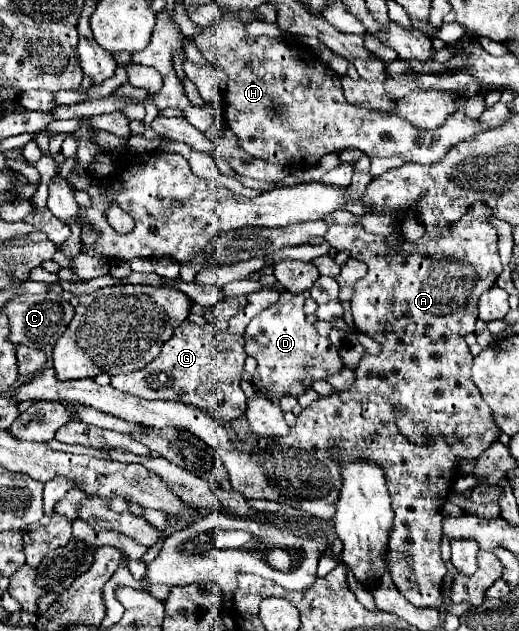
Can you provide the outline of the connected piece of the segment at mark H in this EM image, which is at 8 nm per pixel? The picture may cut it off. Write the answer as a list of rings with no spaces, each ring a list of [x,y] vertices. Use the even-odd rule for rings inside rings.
[[[238,19],[212,25],[210,33],[196,37],[196,45],[208,63],[216,64],[230,75],[226,123],[238,137],[238,145],[254,159],[305,169],[336,149],[360,149],[368,157],[398,155],[406,163],[432,165],[456,143],[492,129],[460,111],[452,113],[442,127],[430,131],[412,127],[412,123],[398,115],[350,105],[342,93],[342,77],[332,73],[330,67],[312,59],[308,53],[302,55],[286,41],[258,37],[254,43],[244,43],[244,27],[246,23]],[[308,131],[318,131],[318,136],[311,135],[317,139],[308,139]],[[296,158],[299,164],[292,163]]]

